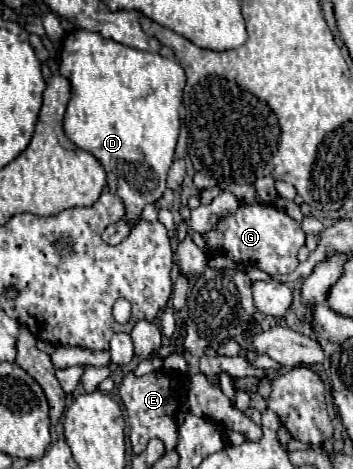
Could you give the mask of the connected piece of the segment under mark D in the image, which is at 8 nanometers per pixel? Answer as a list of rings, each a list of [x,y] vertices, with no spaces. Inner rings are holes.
[[[78,29],[70,31],[62,41],[60,75],[64,75],[72,87],[70,101],[62,119],[66,137],[80,149],[92,153],[102,163],[108,177],[108,189],[116,193],[126,205],[122,221],[108,225],[102,233],[102,239],[106,243],[118,245],[128,237],[132,225],[142,219],[144,205],[156,203],[166,191],[166,175],[174,161],[174,147],[180,129],[178,111],[182,105],[182,89],[186,83],[184,69],[174,59],[150,51],[138,51],[112,39],[104,39],[100,33]]]

